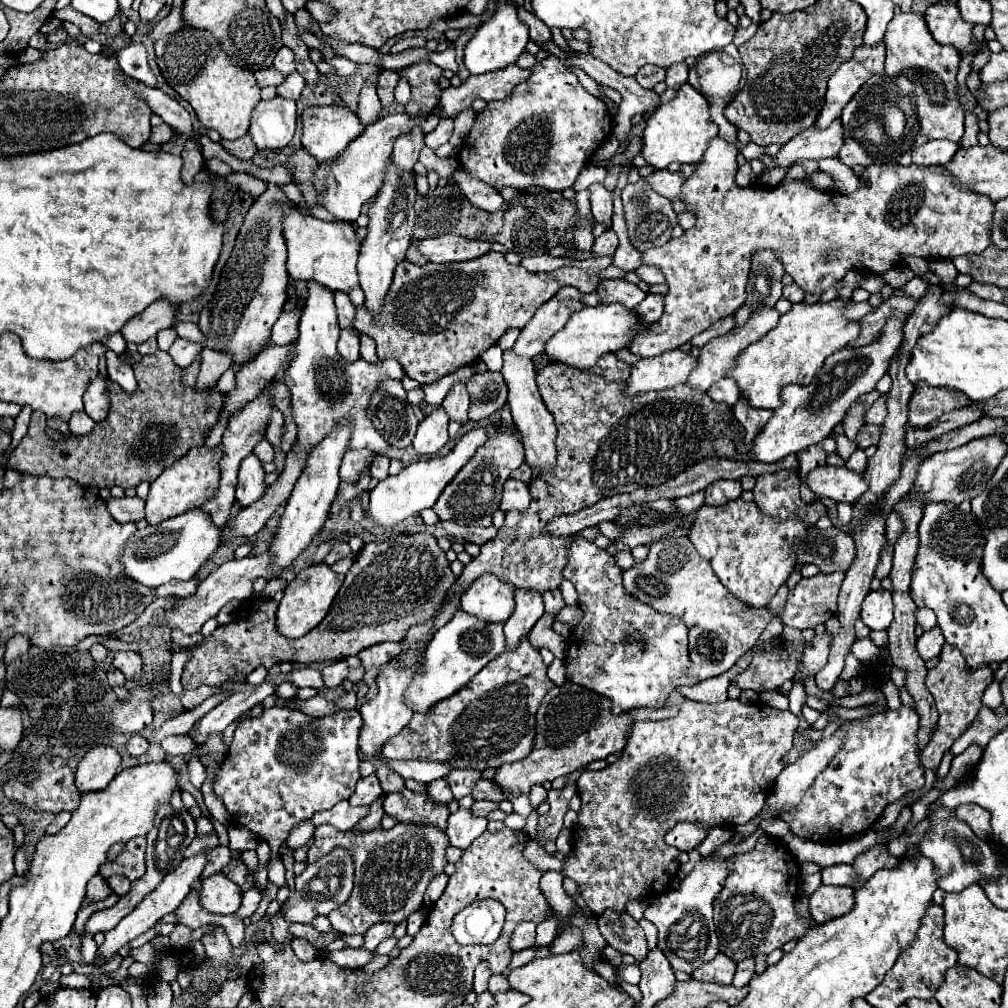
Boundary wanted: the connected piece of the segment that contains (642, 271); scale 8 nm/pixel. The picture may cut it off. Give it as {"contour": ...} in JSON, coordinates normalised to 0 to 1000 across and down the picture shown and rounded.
{"contour":[[[636,263],[632,269],[630,269],[636,279],[644,281],[644,283],[650,283],[650,281],[660,281],[660,273],[654,265],[648,265],[648,263]]]}

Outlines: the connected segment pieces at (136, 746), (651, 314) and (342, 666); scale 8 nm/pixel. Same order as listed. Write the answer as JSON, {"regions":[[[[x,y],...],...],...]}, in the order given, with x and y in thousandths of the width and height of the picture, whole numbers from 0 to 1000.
{"regions":[[[[132,729],[132,731],[128,733],[128,737],[126,737],[126,745],[128,745],[132,751],[142,749],[142,747],[146,745],[146,741],[148,741],[148,737],[146,737],[146,733],[140,731],[140,729]]],[[[644,291],[630,309],[638,314],[640,320],[650,320],[658,313],[658,293]]],[[[338,654],[338,656],[332,656],[332,658],[328,658],[328,660],[324,660],[324,662],[318,666],[320,676],[322,676],[322,682],[324,682],[324,684],[336,682],[336,680],[342,676],[344,666],[346,666],[346,660],[344,660],[340,654]]]]}

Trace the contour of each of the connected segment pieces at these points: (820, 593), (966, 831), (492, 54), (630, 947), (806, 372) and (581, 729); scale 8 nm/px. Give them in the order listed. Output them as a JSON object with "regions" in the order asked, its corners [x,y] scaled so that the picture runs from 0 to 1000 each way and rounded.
{"regions":[[[[836,566],[797,572],[787,584],[783,584],[783,592],[773,610],[775,618],[797,626],[824,614],[830,606],[830,590],[836,574]]],[[[922,803],[920,811],[924,813],[926,820],[924,824],[916,830],[912,836],[912,842],[918,850],[922,850],[928,856],[928,862],[932,866],[932,880],[938,886],[951,886],[957,880],[965,876],[975,876],[975,874],[987,874],[991,872],[993,864],[989,860],[987,846],[979,834],[973,834],[959,816],[951,814],[947,811],[947,805],[943,803]]],[[[497,3],[493,7],[493,13],[481,21],[469,35],[469,39],[461,47],[461,66],[467,74],[477,74],[485,70],[495,70],[515,59],[515,55],[521,51],[521,45],[525,43],[525,31],[519,23],[513,19],[513,7],[511,3]]],[[[600,902],[598,908],[592,908],[592,920],[602,938],[612,941],[614,945],[624,945],[632,953],[638,953],[642,949],[640,926],[622,904]]],[[[830,295],[822,301],[809,301],[799,303],[791,301],[775,313],[773,322],[765,326],[761,332],[757,332],[751,340],[743,342],[731,356],[731,364],[721,370],[721,374],[727,374],[735,386],[735,392],[741,394],[743,402],[749,406],[771,406],[775,396],[773,388],[781,380],[801,382],[816,364],[818,356],[836,346],[842,338],[850,336],[852,332],[852,318],[844,318],[836,313],[840,305],[840,297]]],[[[561,676],[561,680],[549,682],[537,695],[537,701],[533,705],[531,741],[527,749],[523,749],[523,753],[519,755],[495,761],[489,775],[505,787],[525,787],[529,779],[564,769],[570,763],[584,759],[586,755],[600,753],[602,749],[616,745],[622,737],[626,719],[626,709],[606,707],[606,693],[590,686],[582,686],[572,678]]]]}

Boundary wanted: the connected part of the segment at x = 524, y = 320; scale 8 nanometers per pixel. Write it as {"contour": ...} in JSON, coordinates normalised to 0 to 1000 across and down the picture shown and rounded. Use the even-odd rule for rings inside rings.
{"contour":[[[491,249],[469,259],[443,263],[424,261],[422,265],[418,265],[406,259],[398,259],[392,267],[392,275],[378,311],[366,313],[362,305],[356,305],[350,324],[356,330],[364,328],[364,332],[372,336],[376,356],[394,356],[400,368],[410,378],[414,378],[416,382],[426,382],[441,372],[451,370],[455,364],[469,360],[481,346],[491,342],[503,326],[519,326],[531,313],[533,305],[537,305],[555,289],[555,285],[561,283],[570,283],[576,287],[576,291],[588,291],[596,283],[596,275],[594,269],[578,269],[572,265],[557,265],[547,271],[525,271],[517,263],[503,261],[501,255]]]}

